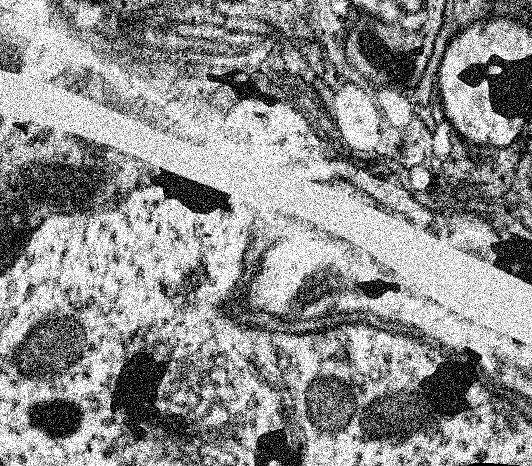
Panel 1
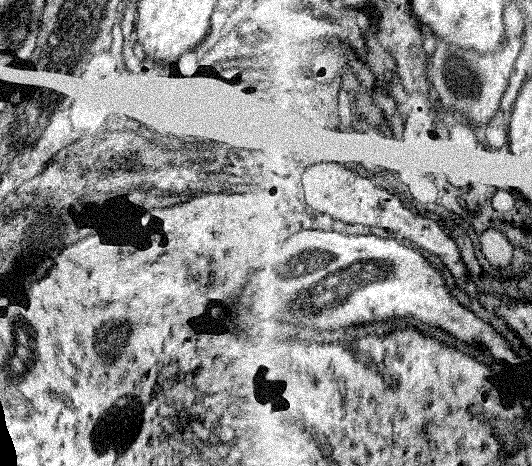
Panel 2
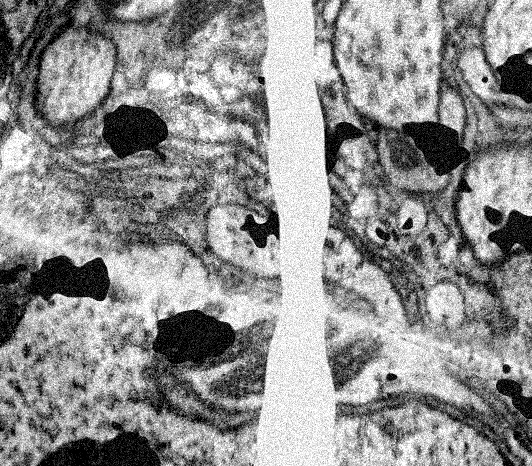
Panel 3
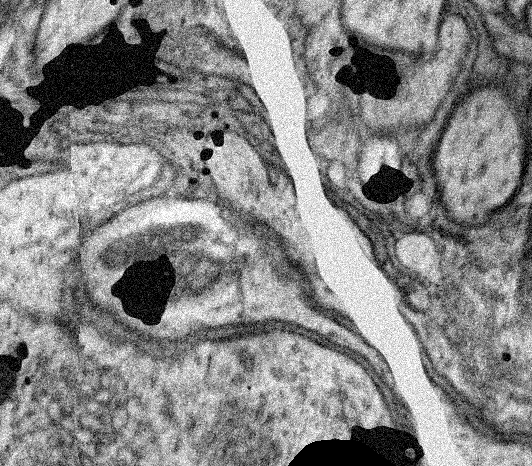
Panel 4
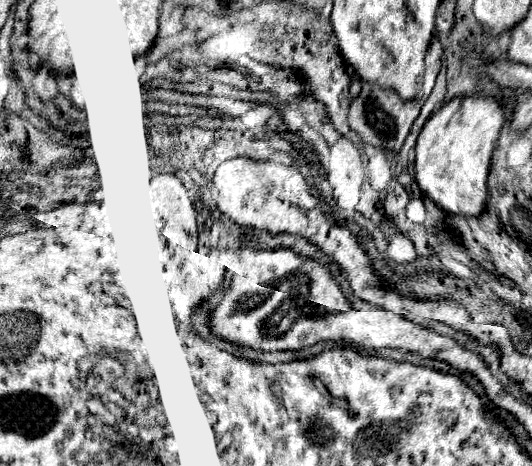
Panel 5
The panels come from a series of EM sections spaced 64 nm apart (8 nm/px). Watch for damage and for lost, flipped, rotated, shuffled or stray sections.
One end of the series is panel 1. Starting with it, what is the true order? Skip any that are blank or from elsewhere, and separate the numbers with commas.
1, 5, 2, 3, 4

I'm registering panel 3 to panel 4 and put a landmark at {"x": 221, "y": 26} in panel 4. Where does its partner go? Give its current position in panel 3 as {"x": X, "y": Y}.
{"x": 210, "y": 91}

